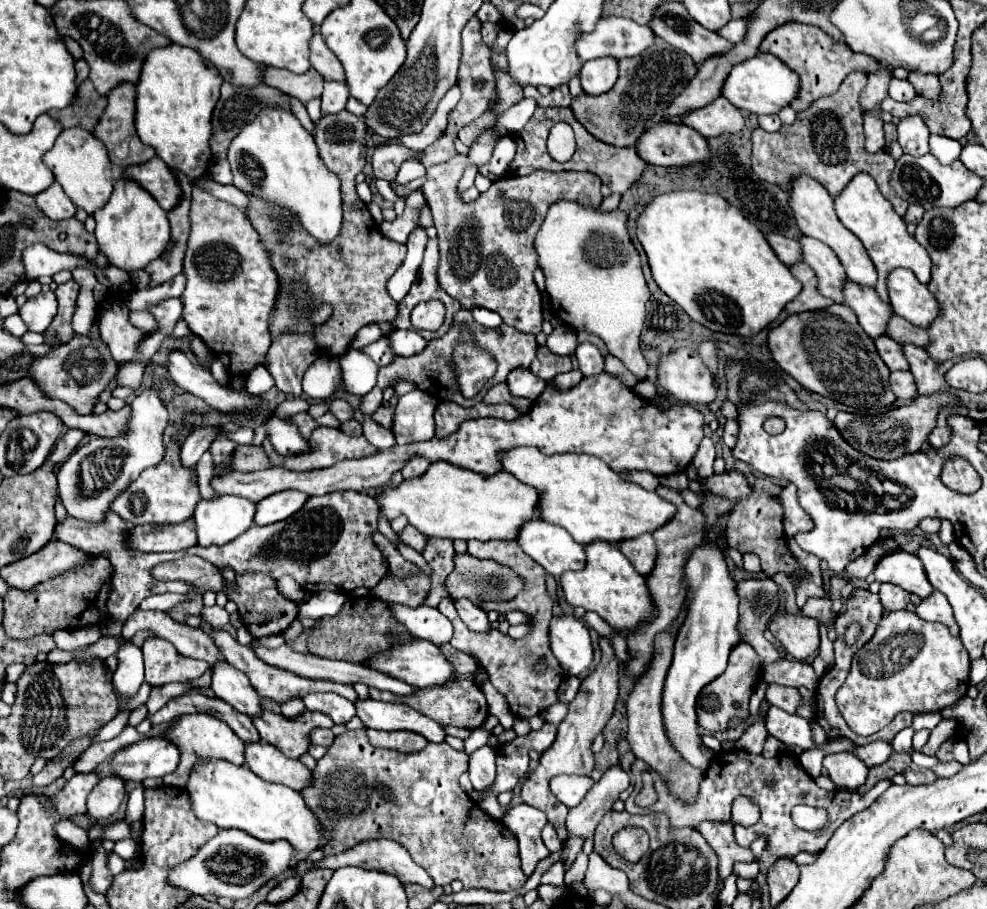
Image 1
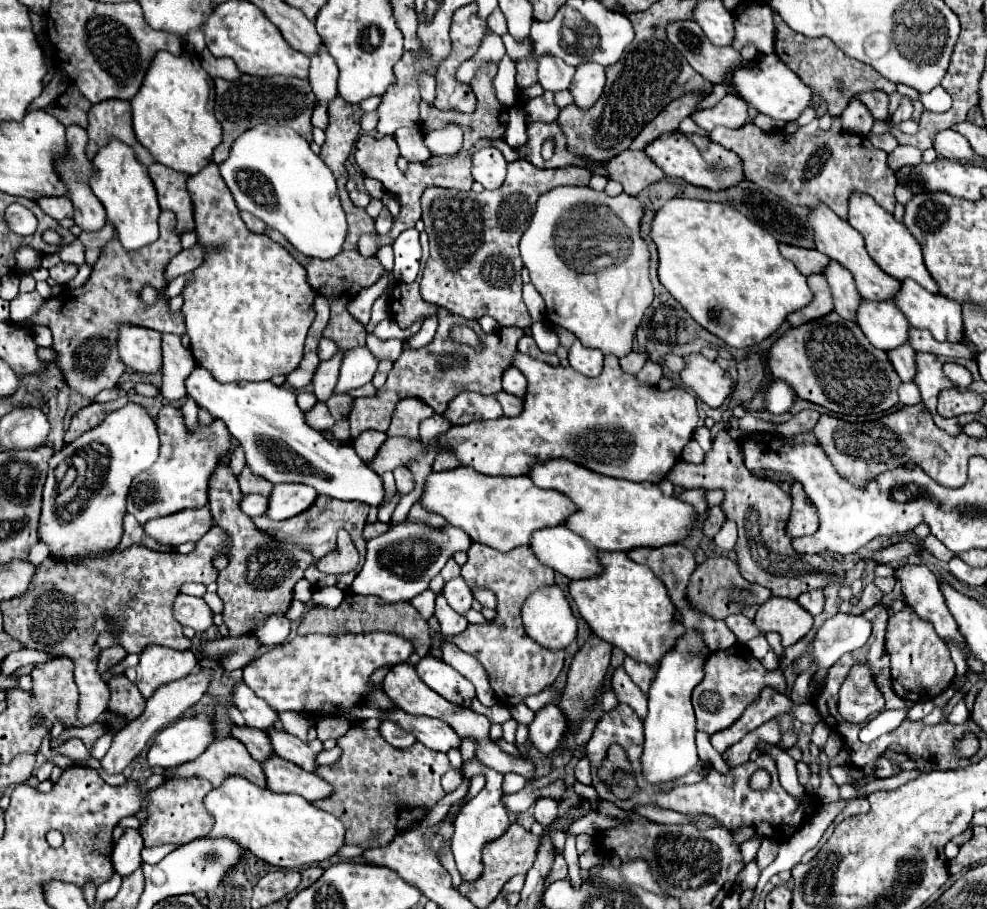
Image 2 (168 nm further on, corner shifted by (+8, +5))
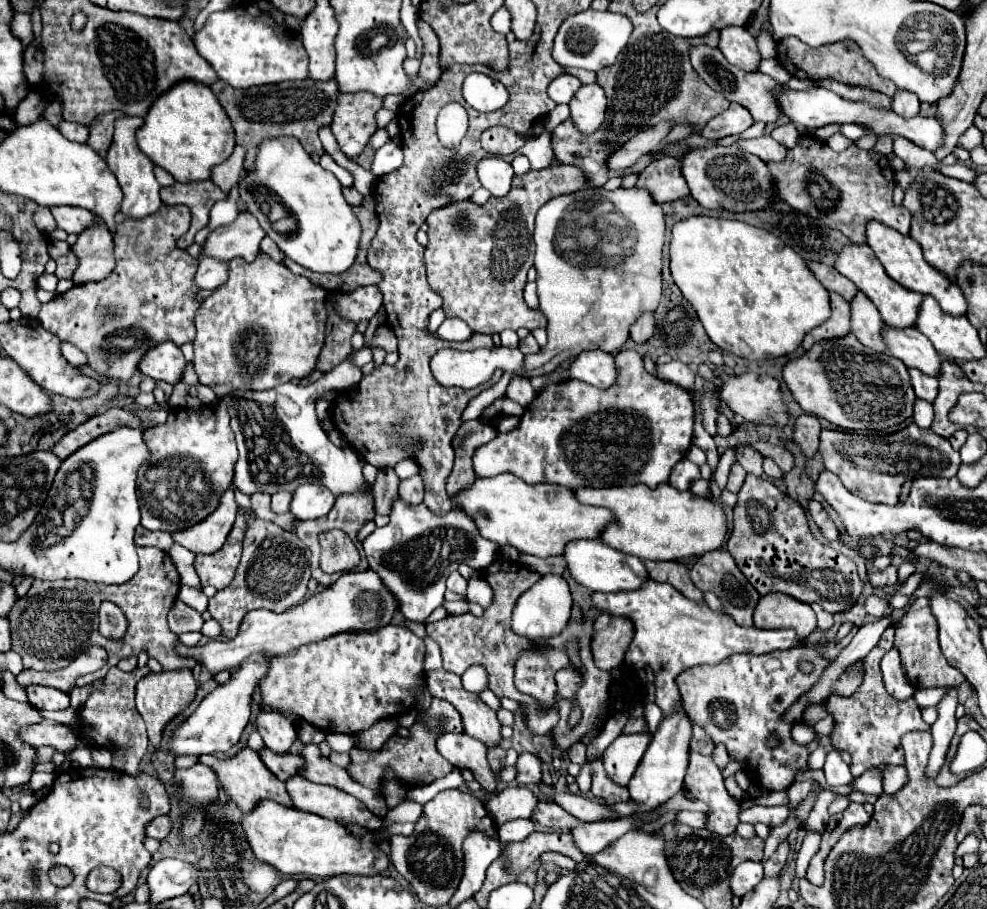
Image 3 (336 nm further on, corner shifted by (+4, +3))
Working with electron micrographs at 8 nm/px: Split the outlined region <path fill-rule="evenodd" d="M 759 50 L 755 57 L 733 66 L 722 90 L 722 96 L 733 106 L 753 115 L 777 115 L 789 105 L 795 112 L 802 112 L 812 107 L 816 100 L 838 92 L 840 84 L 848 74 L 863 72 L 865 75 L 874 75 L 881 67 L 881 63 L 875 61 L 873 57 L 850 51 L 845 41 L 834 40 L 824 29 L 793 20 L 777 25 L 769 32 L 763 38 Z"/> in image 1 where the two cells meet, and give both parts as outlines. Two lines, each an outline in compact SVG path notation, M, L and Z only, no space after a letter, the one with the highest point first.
M793 20L777 25L769 32L763 38L759 50L777 56L800 76L800 95L791 104L795 112L807 110L816 100L838 92L848 74L863 72L865 75L874 75L881 67L881 63L873 57L850 51L845 41L834 40L824 29Z
M760 51L755 57L733 66L722 90L722 96L733 106L753 115L777 115L783 108L791 105L798 95L800 95L800 76L797 72L777 56Z

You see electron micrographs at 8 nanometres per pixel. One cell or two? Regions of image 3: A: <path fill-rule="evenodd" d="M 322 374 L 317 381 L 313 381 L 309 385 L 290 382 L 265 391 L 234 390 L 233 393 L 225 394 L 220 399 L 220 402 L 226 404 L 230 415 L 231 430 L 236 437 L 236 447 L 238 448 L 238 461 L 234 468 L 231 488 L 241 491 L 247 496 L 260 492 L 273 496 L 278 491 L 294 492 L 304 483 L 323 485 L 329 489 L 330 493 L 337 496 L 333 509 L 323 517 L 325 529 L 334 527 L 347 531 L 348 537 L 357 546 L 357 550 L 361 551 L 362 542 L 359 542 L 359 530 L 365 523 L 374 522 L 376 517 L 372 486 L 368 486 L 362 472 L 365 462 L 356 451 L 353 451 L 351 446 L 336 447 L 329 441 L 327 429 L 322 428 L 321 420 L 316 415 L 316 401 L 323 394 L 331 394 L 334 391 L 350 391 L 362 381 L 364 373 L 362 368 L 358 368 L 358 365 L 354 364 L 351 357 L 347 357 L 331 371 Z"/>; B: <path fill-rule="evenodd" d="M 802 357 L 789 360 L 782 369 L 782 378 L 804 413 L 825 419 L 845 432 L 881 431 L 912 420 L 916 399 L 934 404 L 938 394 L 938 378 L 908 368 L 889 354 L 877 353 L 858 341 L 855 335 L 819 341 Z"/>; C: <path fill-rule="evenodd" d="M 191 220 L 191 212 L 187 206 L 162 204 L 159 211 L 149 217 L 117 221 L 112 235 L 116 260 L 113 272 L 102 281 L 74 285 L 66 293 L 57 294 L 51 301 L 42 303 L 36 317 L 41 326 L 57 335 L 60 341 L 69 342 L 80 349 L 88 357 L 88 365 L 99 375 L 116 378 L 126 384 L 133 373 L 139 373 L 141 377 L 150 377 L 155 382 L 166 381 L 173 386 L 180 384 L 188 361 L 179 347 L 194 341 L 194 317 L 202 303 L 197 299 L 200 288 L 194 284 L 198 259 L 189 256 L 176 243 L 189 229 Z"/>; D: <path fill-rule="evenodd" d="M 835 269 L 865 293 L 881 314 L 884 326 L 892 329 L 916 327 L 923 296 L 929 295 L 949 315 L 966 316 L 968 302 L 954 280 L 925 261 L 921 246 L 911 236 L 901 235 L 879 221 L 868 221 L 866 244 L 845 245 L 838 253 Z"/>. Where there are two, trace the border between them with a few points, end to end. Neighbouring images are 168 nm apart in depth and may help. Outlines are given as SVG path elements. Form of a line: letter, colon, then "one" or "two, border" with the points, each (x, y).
A: two, border (371, 492), (349, 492), (337, 496)
B: two, border (908, 368), (910, 385), (916, 398)
C: two, border (179, 346), (170, 340), (162, 341), (155, 345), (138, 362), (138, 372)
D: two, border (866, 244), (879, 261), (884, 272), (891, 279), (908, 290), (920, 292), (924, 295)

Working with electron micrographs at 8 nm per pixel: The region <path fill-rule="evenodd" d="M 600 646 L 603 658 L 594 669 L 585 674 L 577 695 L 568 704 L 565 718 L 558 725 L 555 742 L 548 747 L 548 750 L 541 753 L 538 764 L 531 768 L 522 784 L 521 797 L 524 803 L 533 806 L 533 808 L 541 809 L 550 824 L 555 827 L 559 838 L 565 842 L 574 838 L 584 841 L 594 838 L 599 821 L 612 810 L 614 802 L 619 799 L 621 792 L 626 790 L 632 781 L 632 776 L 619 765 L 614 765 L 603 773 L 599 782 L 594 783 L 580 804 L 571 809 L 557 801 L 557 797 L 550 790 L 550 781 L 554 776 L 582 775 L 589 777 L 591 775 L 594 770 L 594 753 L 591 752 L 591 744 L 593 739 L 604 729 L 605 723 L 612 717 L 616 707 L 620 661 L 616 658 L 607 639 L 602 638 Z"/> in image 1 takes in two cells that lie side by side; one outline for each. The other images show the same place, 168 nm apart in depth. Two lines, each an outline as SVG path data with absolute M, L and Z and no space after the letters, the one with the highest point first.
M602 638L600 646L603 658L594 669L585 674L577 695L568 704L565 718L558 725L555 742L548 747L548 750L541 753L538 764L531 768L522 784L521 797L524 803L533 806L533 808L541 809L563 841L566 837L565 820L570 808L557 801L557 797L550 790L550 781L558 775L587 777L591 775L594 770L594 753L591 752L591 744L593 739L604 729L605 723L612 717L618 699L620 661L616 658L607 639Z
M619 765L608 768L602 776L580 804L569 810L565 820L565 842L574 838L584 841L594 838L599 821L612 810L614 802L632 781L632 776Z

